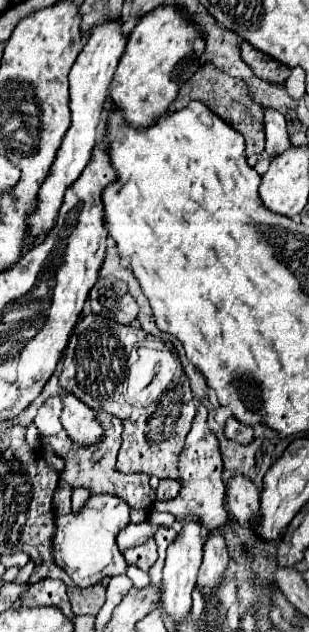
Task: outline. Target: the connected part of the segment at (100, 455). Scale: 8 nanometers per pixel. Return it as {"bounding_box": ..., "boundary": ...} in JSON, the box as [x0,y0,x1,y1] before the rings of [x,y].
{"bounding_box":[41,411,155,523],"boundary":[[[97,411],[96,417],[101,421],[101,425],[105,427],[105,439],[99,445],[93,445],[89,449],[81,449],[77,447],[65,431],[53,435],[53,437],[45,437],[41,439],[43,443],[49,443],[53,447],[53,451],[63,457],[65,461],[65,469],[61,473],[63,481],[69,483],[71,487],[85,487],[89,489],[93,495],[95,493],[109,493],[109,495],[117,495],[119,499],[125,499],[125,503],[131,507],[131,523],[139,523],[139,521],[147,521],[149,513],[151,513],[151,505],[155,501],[155,491],[149,489],[149,475],[145,473],[133,473],[133,475],[123,475],[116,469],[117,452],[122,443],[123,423],[121,419],[117,419],[115,415],[109,415],[105,411]]]}

